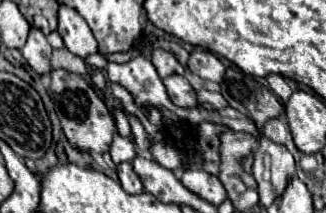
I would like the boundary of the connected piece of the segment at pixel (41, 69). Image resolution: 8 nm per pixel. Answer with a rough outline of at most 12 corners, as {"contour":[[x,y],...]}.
{"contour":[[31,28],[21,54],[37,74],[49,74],[53,48]]}

